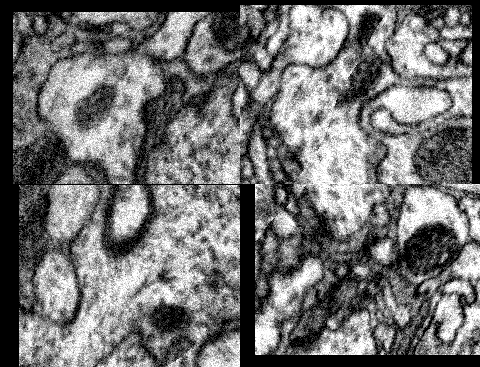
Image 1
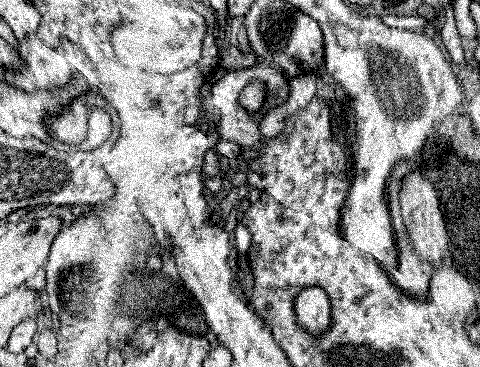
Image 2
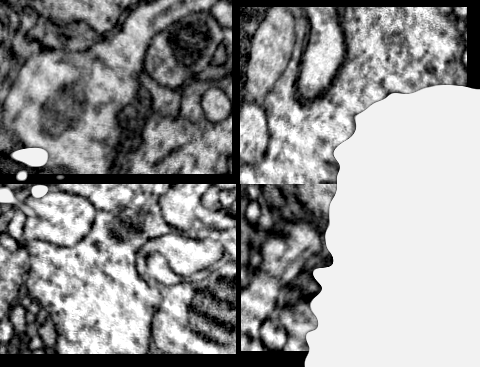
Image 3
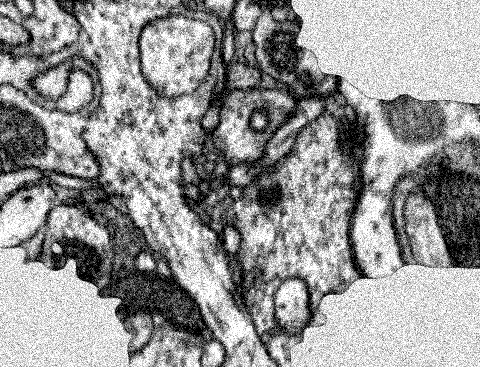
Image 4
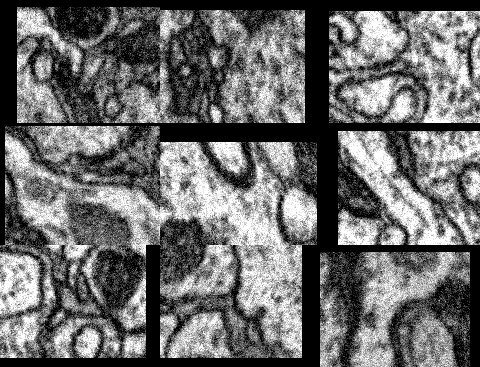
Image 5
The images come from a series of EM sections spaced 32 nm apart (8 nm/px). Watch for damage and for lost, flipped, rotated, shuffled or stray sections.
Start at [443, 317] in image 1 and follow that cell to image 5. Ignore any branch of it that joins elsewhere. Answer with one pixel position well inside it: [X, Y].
[44, 64]

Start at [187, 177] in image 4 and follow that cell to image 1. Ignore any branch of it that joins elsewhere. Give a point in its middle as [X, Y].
[291, 168]

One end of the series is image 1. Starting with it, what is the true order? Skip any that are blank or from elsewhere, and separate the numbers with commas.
1, 3, 5, 2, 4

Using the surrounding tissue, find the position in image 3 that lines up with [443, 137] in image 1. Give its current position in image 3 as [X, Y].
[215, 286]

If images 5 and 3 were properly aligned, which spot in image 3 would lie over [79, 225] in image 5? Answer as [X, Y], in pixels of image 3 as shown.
[82, 101]

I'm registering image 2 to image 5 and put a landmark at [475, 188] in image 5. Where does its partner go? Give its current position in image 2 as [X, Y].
[313, 310]

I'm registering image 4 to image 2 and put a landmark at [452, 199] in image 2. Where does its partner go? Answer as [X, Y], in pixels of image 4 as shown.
[453, 214]

